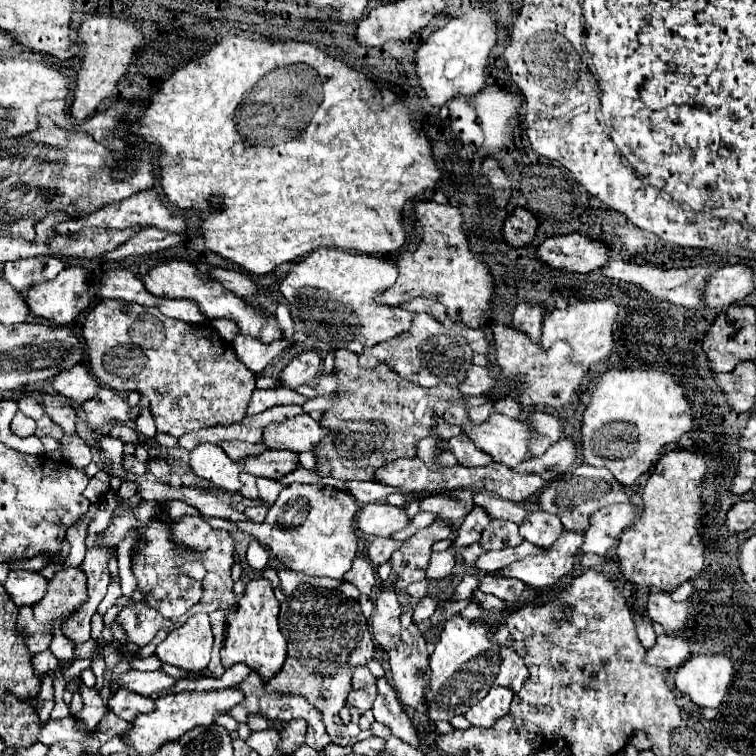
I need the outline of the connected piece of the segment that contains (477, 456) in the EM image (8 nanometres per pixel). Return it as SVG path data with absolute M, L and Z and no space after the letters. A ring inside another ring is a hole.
M456 436L448 440L448 450L458 458L462 466L482 466L492 462L490 456L486 456L486 452L476 448L472 440L466 440L466 436Z

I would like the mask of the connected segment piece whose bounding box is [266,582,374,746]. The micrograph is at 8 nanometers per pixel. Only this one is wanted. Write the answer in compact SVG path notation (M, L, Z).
M306 582L284 598L284 606L288 606L288 610L280 610L278 620L280 632L288 640L288 658L282 670L266 684L266 692L306 696L308 702L322 712L332 742L340 746L343 746L343 738L345 745L354 745L374 736L367 729L352 737L344 726L334 724L334 716L344 708L350 692L350 676L354 674L354 668L368 664L374 656L374 640L358 600L344 598L338 590L326 590Z

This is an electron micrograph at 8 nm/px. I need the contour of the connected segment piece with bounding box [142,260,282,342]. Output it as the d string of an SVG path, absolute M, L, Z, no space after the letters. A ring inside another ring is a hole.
M166 260L166 262L160 262L158 266L150 268L142 276L142 282L146 284L146 290L152 292L154 296L160 296L160 298L190 298L190 300L200 304L200 310L208 318L234 320L238 324L240 332L250 334L250 336L254 336L254 338L258 338L262 342L272 342L272 340L278 340L282 336L282 330L280 330L280 326L278 326L274 316L268 316L262 310L256 310L254 306L250 306L248 302L238 298L234 292L224 288L208 272L200 272L200 268L194 266L188 260Z

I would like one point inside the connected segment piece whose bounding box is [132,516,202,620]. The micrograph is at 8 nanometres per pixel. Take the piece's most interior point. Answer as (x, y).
(155, 564)

